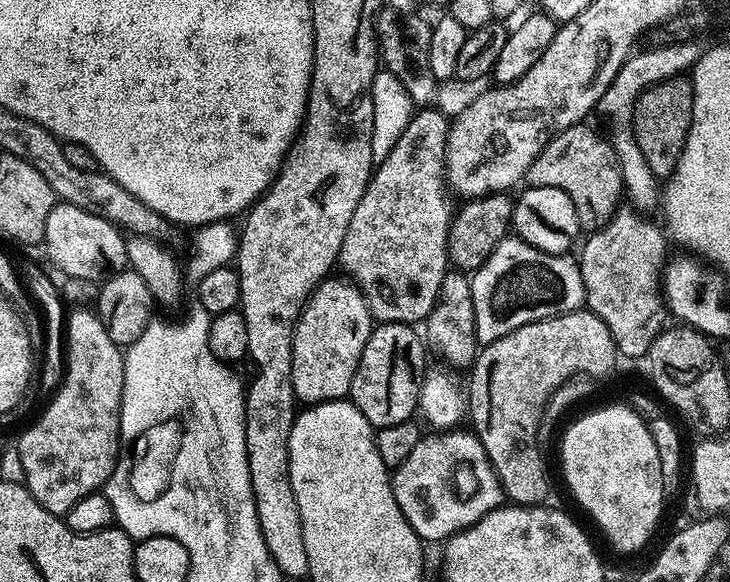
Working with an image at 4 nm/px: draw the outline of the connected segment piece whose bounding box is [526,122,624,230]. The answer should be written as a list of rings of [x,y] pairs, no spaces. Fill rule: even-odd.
[[[581,122],[570,126],[566,130],[557,132],[549,140],[548,145],[540,151],[538,156],[530,162],[527,183],[534,188],[557,188],[562,190],[574,202],[574,210],[578,214],[578,222],[581,229],[595,230],[616,212],[619,198],[622,198],[624,183],[620,177],[620,163],[616,161],[616,149],[612,147],[607,139],[604,140],[592,128],[587,128],[587,123]]]

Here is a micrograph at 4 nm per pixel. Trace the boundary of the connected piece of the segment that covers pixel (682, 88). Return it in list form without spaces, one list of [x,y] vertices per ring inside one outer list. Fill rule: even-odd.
[[[688,78],[664,80],[653,84],[640,93],[632,105],[632,133],[646,158],[646,166],[658,178],[671,177],[678,166],[678,158],[684,149],[684,143],[692,121],[692,82]]]

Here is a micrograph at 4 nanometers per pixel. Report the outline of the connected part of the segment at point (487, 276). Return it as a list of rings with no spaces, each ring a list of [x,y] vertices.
[[[515,234],[504,237],[502,242],[486,258],[486,262],[470,276],[472,297],[474,298],[474,322],[476,338],[481,345],[494,342],[514,330],[518,326],[526,326],[530,322],[538,322],[542,318],[561,316],[564,312],[575,312],[584,304],[584,283],[579,263],[571,255],[555,256],[546,254]]]

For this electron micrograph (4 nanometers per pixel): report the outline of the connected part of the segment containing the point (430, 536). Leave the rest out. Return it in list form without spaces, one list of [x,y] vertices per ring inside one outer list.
[[[462,431],[421,435],[418,446],[391,473],[394,498],[421,541],[447,541],[501,507],[505,499],[482,442],[471,431]]]

